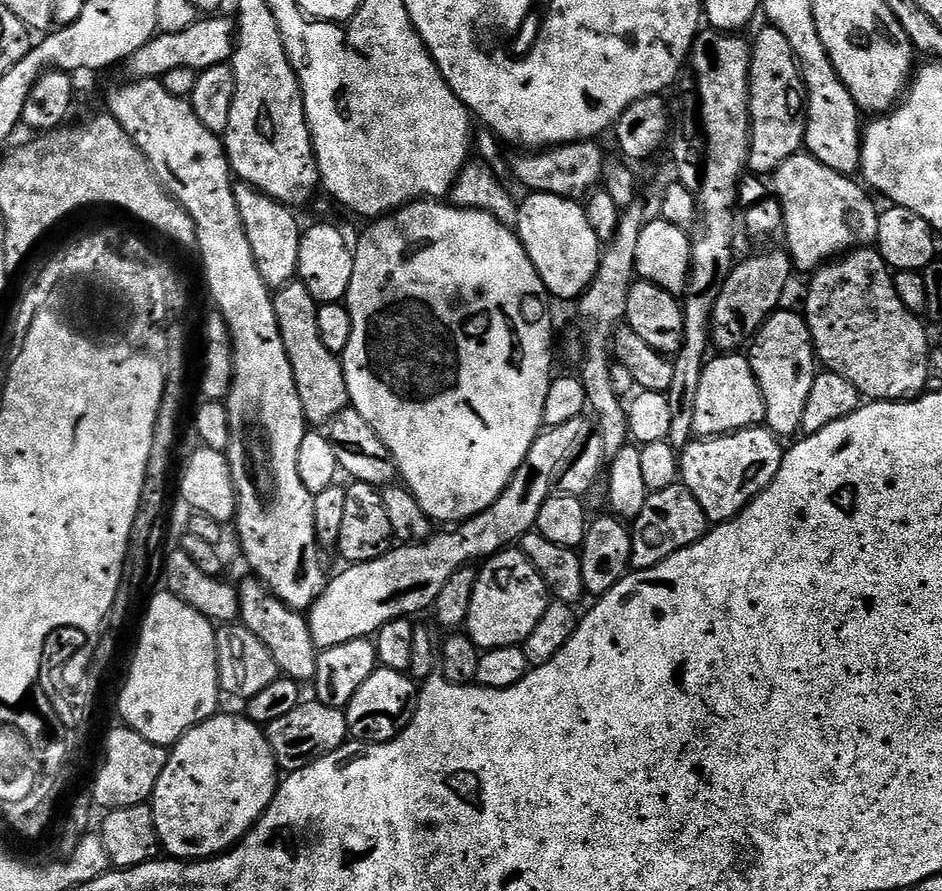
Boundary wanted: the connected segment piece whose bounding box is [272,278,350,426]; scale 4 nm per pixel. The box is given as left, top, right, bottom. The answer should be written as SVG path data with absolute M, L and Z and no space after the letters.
M298 278L275 289L272 301L274 318L278 318L278 330L282 334L282 346L286 346L286 358L290 358L290 366L294 370L298 398L302 398L304 419L309 425L327 425L342 409L349 407L350 401L341 357L326 350L326 346L322 346L322 338L318 338L320 305L310 298L310 290L306 290Z

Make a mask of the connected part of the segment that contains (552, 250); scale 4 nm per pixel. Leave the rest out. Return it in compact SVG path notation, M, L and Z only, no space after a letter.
M541 192L525 197L519 201L520 213L515 231L524 243L526 254L555 299L557 296L560 300L575 301L584 295L600 265L602 245L598 234L594 234L583 207L577 201Z

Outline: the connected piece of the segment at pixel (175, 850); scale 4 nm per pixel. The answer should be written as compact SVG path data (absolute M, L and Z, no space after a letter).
M217 714L209 720L195 724L181 740L171 745L162 778L158 778L158 786L152 792L150 803L161 849L169 857L189 862L223 856L228 849L236 847L259 822L260 815L276 797L277 787L276 759L261 725L243 714Z

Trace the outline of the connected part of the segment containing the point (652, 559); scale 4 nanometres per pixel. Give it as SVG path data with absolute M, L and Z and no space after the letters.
M682 482L674 486L666 486L666 490L650 492L646 498L646 506L642 506L642 514L631 521L632 563L633 569L653 568L666 558L678 554L678 550L686 550L699 542L709 531L710 522L698 506L698 498L690 494L690 490Z

